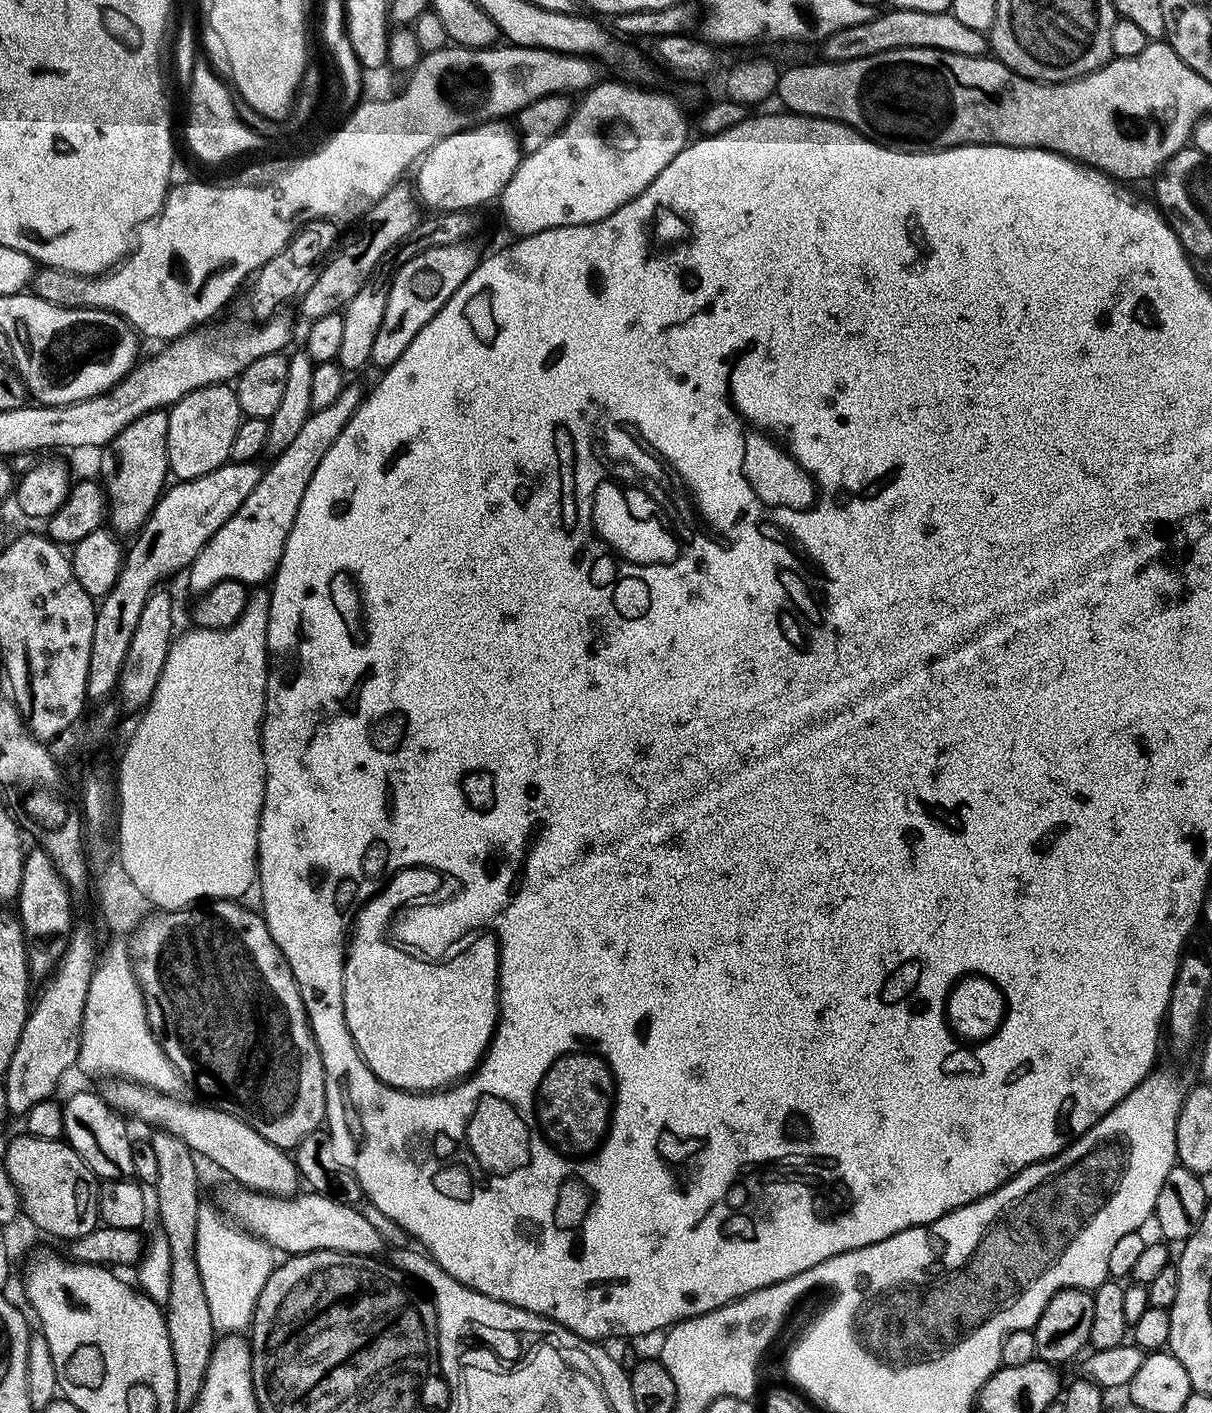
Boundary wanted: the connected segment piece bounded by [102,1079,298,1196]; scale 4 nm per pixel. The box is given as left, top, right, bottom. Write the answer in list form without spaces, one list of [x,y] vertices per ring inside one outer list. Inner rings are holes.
[[[117,1079],[115,1082],[105,1084],[108,1085],[102,1088],[102,1095],[104,1101],[111,1108],[116,1109],[125,1117],[133,1116],[134,1119],[141,1120],[144,1124],[156,1124],[152,1126],[174,1134],[174,1138],[182,1138],[182,1142],[186,1142],[186,1146],[193,1154],[200,1158],[205,1156],[210,1163],[217,1164],[226,1175],[236,1179],[233,1181],[237,1185],[250,1188],[255,1192],[269,1192],[272,1196],[290,1196],[297,1191],[298,1173],[295,1159],[285,1149],[274,1146],[274,1142],[262,1138],[262,1134],[258,1134],[258,1130],[254,1130],[246,1122],[242,1122],[242,1118],[238,1118],[232,1112],[223,1111],[216,1106],[199,1108],[196,1104],[188,1105],[184,1100],[176,1100],[180,1098],[175,1095],[155,1092],[145,1084],[135,1084],[133,1080]]]

